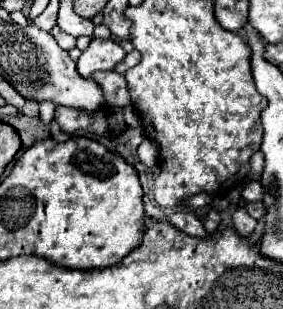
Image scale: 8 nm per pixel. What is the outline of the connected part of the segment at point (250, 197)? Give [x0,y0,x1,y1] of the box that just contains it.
[242,180,264,202]

